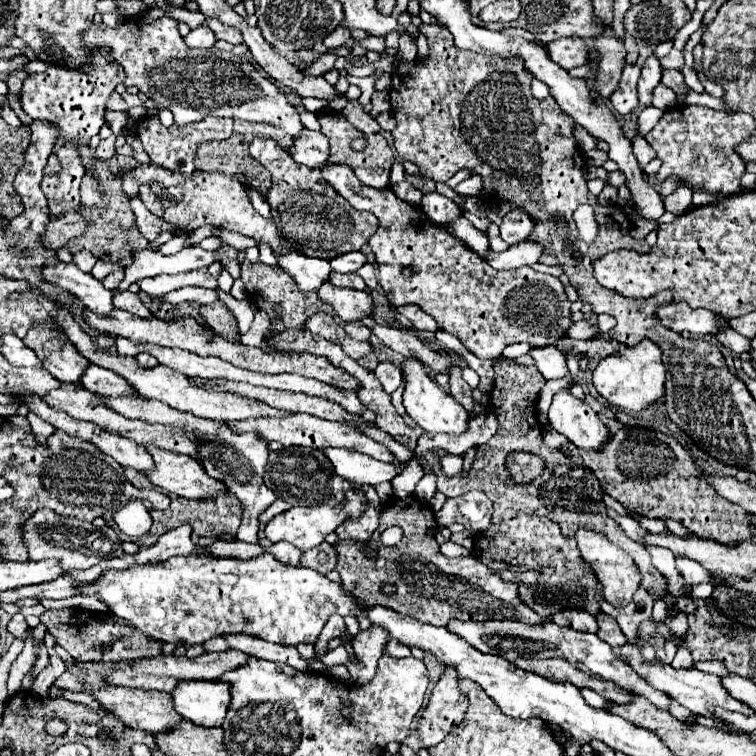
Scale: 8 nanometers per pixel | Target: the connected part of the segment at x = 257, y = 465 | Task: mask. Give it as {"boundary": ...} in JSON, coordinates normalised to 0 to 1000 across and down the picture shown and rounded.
{"boundary":[[[230,545],[230,548],[235,550],[230,563],[267,571],[272,577],[270,579],[272,585],[262,601],[262,608],[267,611],[270,622],[280,632],[294,635],[302,643],[302,648],[317,659],[317,664],[320,664],[320,693],[315,698],[312,712],[320,717],[341,717],[341,693],[344,693],[341,683],[347,680],[347,675],[352,675],[365,661],[365,653],[347,635],[349,616],[354,608],[354,585],[341,582],[339,574],[328,574],[328,571],[325,574],[310,574],[299,566],[296,558],[283,558],[283,556],[270,556],[270,553],[251,556],[254,550],[246,550],[249,553],[246,556],[235,545]]]}

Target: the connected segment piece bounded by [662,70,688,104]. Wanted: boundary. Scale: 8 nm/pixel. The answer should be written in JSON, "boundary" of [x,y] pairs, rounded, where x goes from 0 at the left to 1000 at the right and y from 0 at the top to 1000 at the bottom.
{"boundary":[[[878,93],[876,111],[881,111],[884,116],[889,116],[889,119],[897,124],[897,135],[899,135],[899,138],[907,138],[910,114],[907,114],[907,108],[905,108],[902,95],[897,95],[897,93]]]}

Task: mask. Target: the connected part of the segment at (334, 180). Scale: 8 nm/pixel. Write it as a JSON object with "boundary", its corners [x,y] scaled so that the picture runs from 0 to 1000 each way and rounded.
{"boundary":[[[402,172],[399,180],[392,183],[389,190],[381,196],[381,201],[386,204],[386,209],[392,214],[426,225],[431,241],[452,262],[458,262],[466,275],[487,278],[487,280],[497,283],[497,288],[503,291],[503,299],[489,312],[487,323],[497,339],[500,370],[503,370],[503,376],[511,386],[513,402],[519,407],[526,407],[532,402],[556,405],[561,413],[574,418],[574,423],[579,426],[579,434],[601,442],[632,474],[659,474],[664,468],[664,463],[680,452],[696,452],[696,455],[701,455],[701,460],[728,458],[751,442],[751,434],[757,431],[757,410],[754,410],[757,399],[749,392],[746,376],[735,365],[714,362],[701,352],[693,352],[690,362],[677,362],[677,360],[667,362],[667,360],[653,357],[638,339],[632,339],[624,328],[619,328],[608,315],[595,310],[587,299],[571,296],[556,272],[529,265],[519,254],[516,246],[511,246],[505,251],[495,251],[492,246],[479,243],[463,220],[437,217],[434,214],[434,206],[437,206],[434,183],[423,175]]]}

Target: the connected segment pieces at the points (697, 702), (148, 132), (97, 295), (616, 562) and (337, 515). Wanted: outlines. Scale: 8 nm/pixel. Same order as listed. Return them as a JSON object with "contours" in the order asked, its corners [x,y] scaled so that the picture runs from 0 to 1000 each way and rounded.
{"contours":[[[[828,849],[828,852],[823,852],[817,857],[810,857],[810,860],[812,860],[812,865],[817,865],[817,870],[828,873],[839,884],[839,889],[844,889],[862,910],[886,918],[897,931],[907,934],[910,939],[915,939],[921,944],[944,947],[942,937],[958,937],[958,939],[971,939],[971,942],[981,942],[981,944],[997,944],[997,939],[987,929],[979,929],[979,926],[966,921],[966,915],[958,910],[952,894],[947,894],[947,892],[934,892],[934,889],[926,889],[921,884],[899,884],[899,886],[894,886],[894,884],[889,884],[886,878],[881,878],[876,873],[857,876],[857,873],[849,870],[849,860],[839,849]]],[[[193,153],[193,156],[188,156],[188,161],[183,161],[183,172],[180,172],[180,180],[185,183],[198,212],[209,220],[217,220],[217,222],[222,222],[228,228],[238,228],[238,230],[254,230],[259,225],[257,209],[259,209],[259,198],[265,190],[278,188],[278,185],[299,185],[299,183],[304,183],[304,177],[307,177],[307,156],[283,156],[283,153],[275,153],[272,159],[249,164],[243,169],[238,169],[233,164],[225,169],[217,169],[214,161],[209,159],[209,153]]],[[[77,347],[74,352],[63,352],[61,357],[56,357],[56,362],[63,373],[82,378],[85,384],[103,392],[106,399],[124,415],[140,418],[151,410],[148,384],[140,384],[135,373],[130,373],[122,362],[108,360],[98,349]]],[[[765,701],[762,717],[765,717],[765,728],[767,728],[772,743],[780,746],[788,765],[796,770],[799,791],[810,802],[828,802],[849,770],[849,759],[847,759],[844,749],[839,746],[839,741],[828,730],[823,730],[817,722],[804,717],[802,706],[791,706],[791,704],[780,704],[780,701]]],[[[463,648],[455,653],[455,669],[444,672],[444,669],[410,669],[410,672],[384,672],[378,677],[370,677],[368,683],[362,683],[354,693],[352,693],[352,712],[360,717],[384,717],[399,728],[407,728],[413,722],[421,722],[437,704],[444,701],[444,696],[450,696],[455,688],[460,685],[474,685],[481,675],[484,659],[476,648]]]]}

